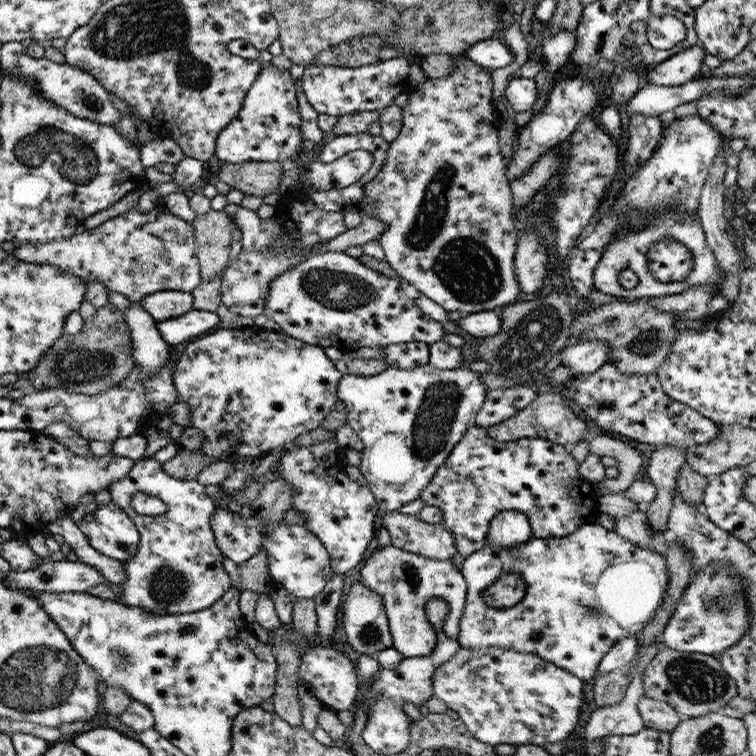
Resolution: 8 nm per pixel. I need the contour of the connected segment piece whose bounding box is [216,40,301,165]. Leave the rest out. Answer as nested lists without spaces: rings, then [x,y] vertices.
[[[231,40],[228,51],[242,58],[262,63],[262,72],[248,90],[239,116],[220,134],[220,154],[216,157],[224,163],[280,162],[290,163],[301,148],[301,119],[296,88],[289,70],[278,70],[271,62],[263,62],[259,50],[245,40]]]

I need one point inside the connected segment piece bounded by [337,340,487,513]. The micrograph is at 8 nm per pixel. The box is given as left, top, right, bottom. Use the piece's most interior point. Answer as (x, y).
(409, 420)

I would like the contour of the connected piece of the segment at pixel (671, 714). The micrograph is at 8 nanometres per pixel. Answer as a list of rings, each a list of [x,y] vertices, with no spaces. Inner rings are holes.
[[[642,695],[637,704],[638,712],[647,728],[670,733],[683,717],[666,701]]]

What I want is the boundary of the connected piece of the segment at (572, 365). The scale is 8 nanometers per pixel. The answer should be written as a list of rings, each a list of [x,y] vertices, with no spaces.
[[[600,339],[580,341],[562,351],[560,364],[568,366],[570,372],[582,374],[596,372],[608,360],[610,348],[610,343]]]

